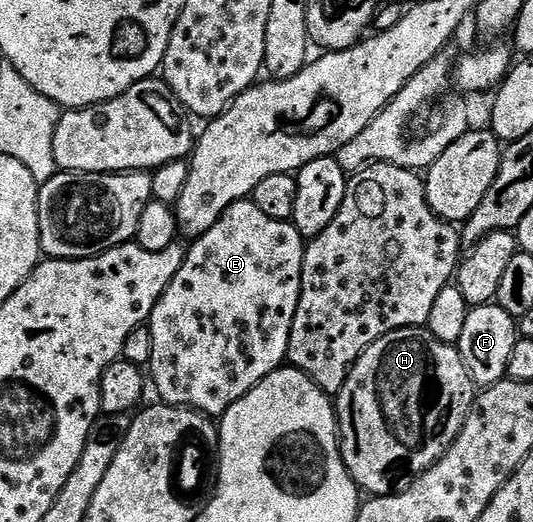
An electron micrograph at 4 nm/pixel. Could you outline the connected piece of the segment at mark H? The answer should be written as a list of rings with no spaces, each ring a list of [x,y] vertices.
[[[424,327],[399,329],[398,331],[390,331],[390,335],[382,335],[382,339],[378,339],[373,343],[354,362],[351,371],[348,373],[346,383],[334,397],[338,436],[340,438],[340,454],[344,457],[344,465],[348,469],[348,474],[356,480],[357,486],[365,494],[372,497],[388,497],[394,492],[407,489],[411,482],[415,481],[421,473],[425,473],[452,446],[454,439],[460,433],[460,428],[464,425],[464,420],[467,419],[468,413],[472,409],[473,400],[474,382],[472,376],[468,373],[468,368],[464,366],[464,361],[460,357],[460,350],[456,345],[442,343],[433,333],[429,333],[427,328]]]

